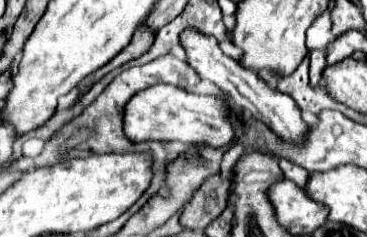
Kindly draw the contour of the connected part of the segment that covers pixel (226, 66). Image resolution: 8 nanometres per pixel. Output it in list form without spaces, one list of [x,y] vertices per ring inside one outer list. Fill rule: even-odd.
[[[189,27],[181,33],[181,47],[185,49],[185,55],[187,55],[187,63],[199,73],[201,79],[207,79],[211,83],[215,83],[231,101],[233,107],[237,109],[247,109],[255,119],[259,121],[265,121],[265,125],[269,129],[273,129],[273,133],[283,139],[285,143],[291,143],[291,145],[303,145],[305,143],[305,137],[309,133],[309,125],[303,121],[301,117],[301,109],[297,107],[297,103],[273,89],[271,85],[267,85],[265,81],[261,81],[253,71],[247,71],[243,69],[237,61],[233,61],[231,57],[227,57],[217,39],[215,37],[209,37],[209,35],[203,35],[199,33],[195,27]]]

